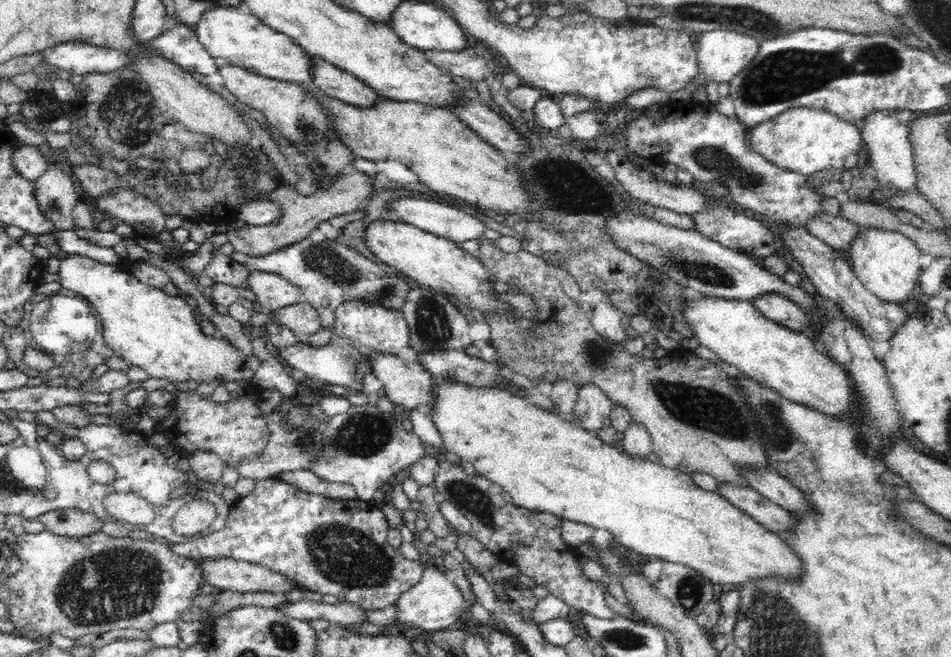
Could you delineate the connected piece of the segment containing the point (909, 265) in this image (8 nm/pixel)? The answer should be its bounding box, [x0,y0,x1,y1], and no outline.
[847,226,922,306]

